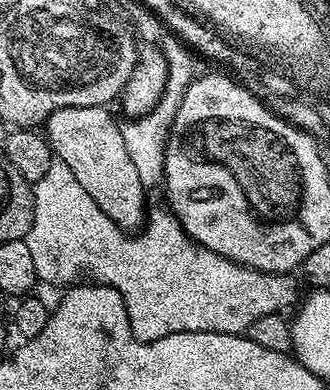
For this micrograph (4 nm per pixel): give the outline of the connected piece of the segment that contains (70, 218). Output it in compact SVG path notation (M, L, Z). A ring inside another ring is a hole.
M52 160L50 171L34 182L32 194L34 223L26 240L31 258L34 259L37 278L48 285L63 287L71 287L81 279L114 286L124 300L132 334L140 341L157 341L175 333L240 335L266 315L284 313L288 308L291 310L301 296L301 282L296 282L295 276L251 269L196 244L180 226L180 220L170 211L159 213L149 208L143 231L129 235L114 223L114 219L110 219L110 215L106 215L106 211L102 211L102 207L98 207L98 203L94 203L94 199L90 199L90 195L86 195L82 183L74 179L74 171L70 171L70 167L66 167L62 160Z

